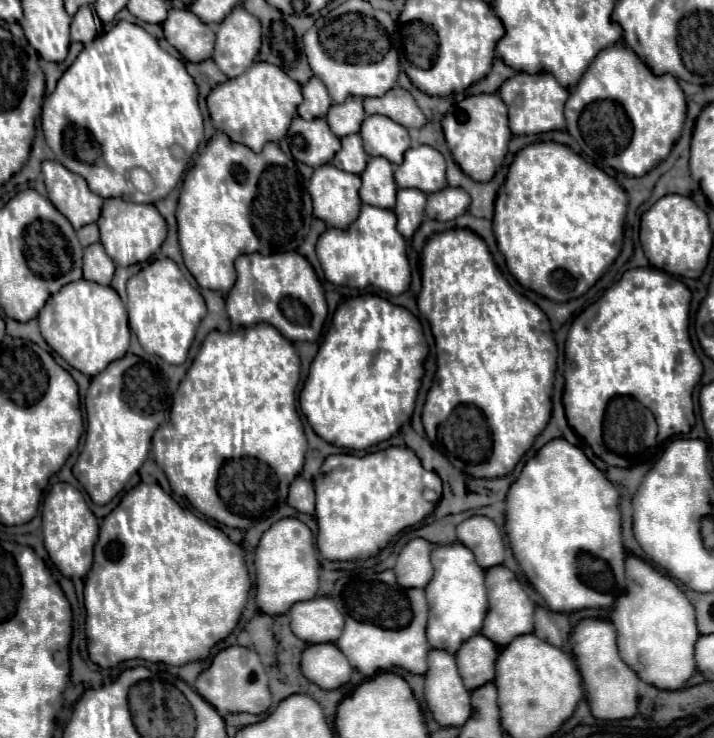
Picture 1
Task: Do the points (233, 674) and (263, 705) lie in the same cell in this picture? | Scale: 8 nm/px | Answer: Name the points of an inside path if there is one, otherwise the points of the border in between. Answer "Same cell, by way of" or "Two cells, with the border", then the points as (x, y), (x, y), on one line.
Same cell, by way of (240, 698)

